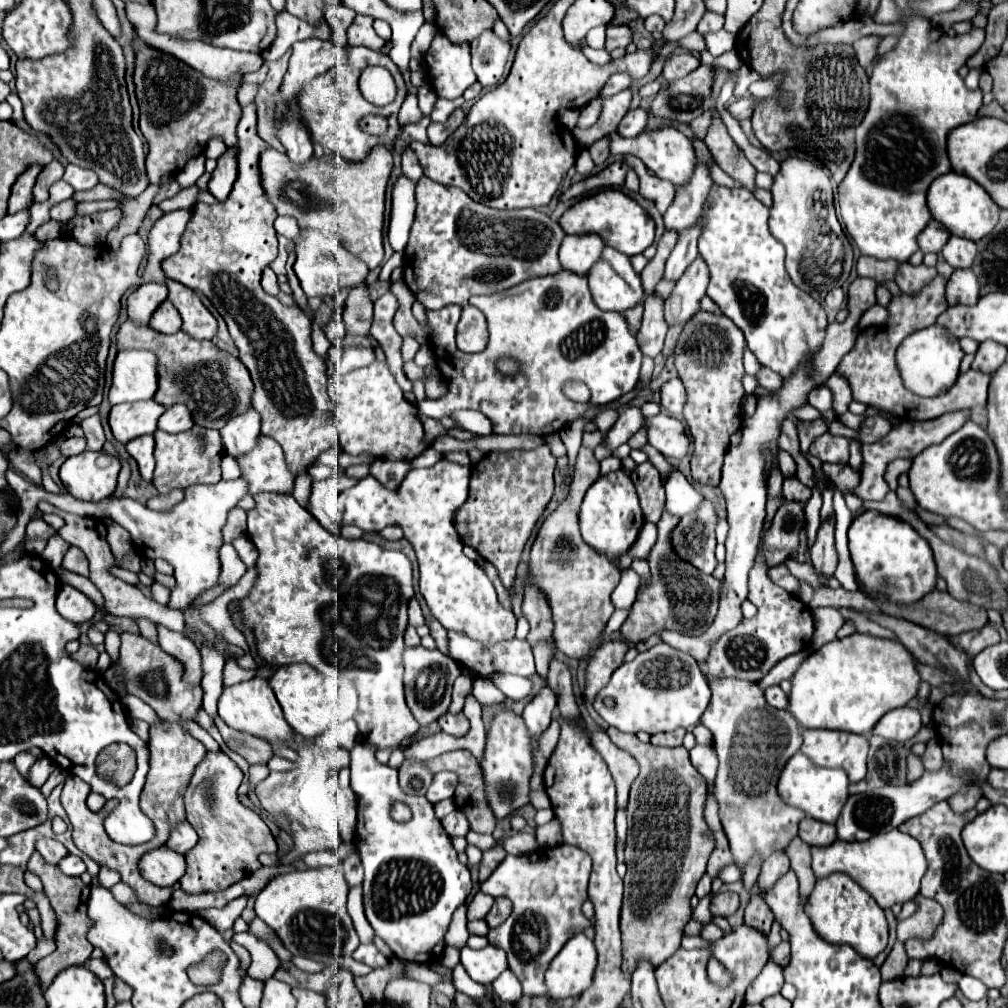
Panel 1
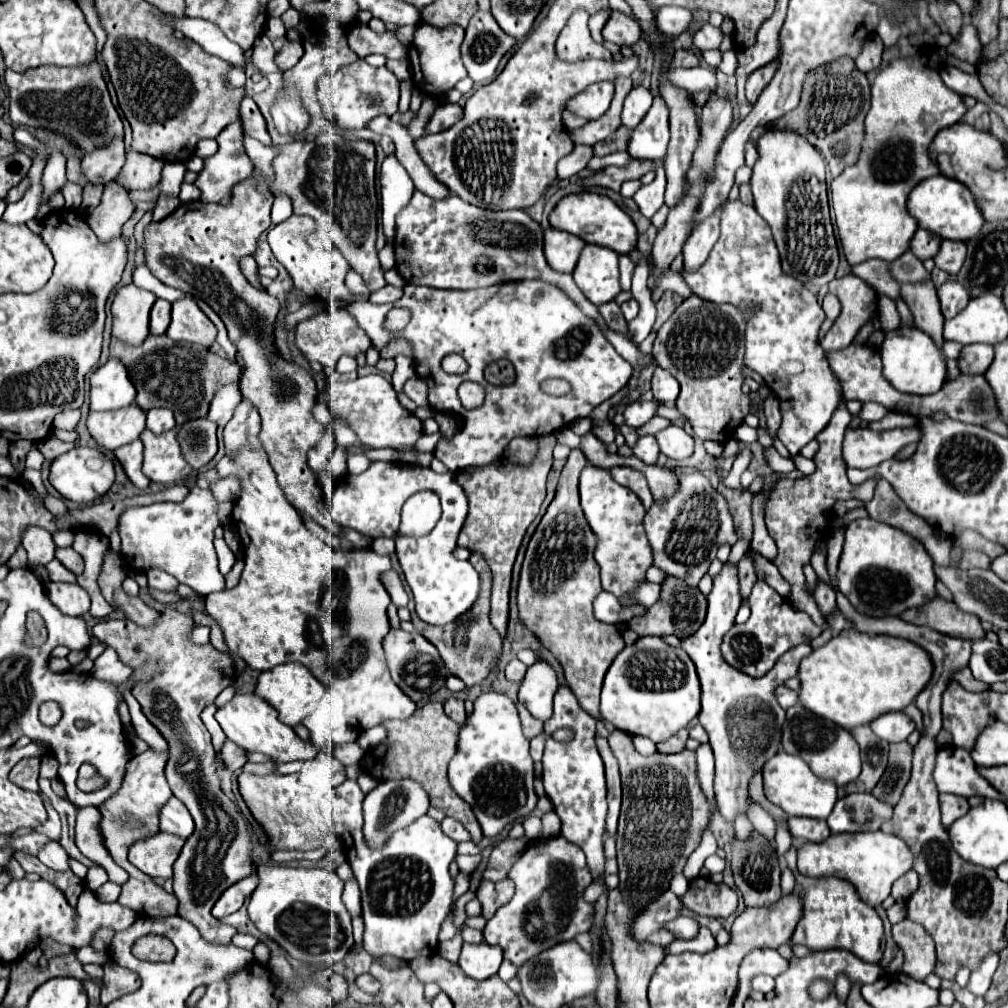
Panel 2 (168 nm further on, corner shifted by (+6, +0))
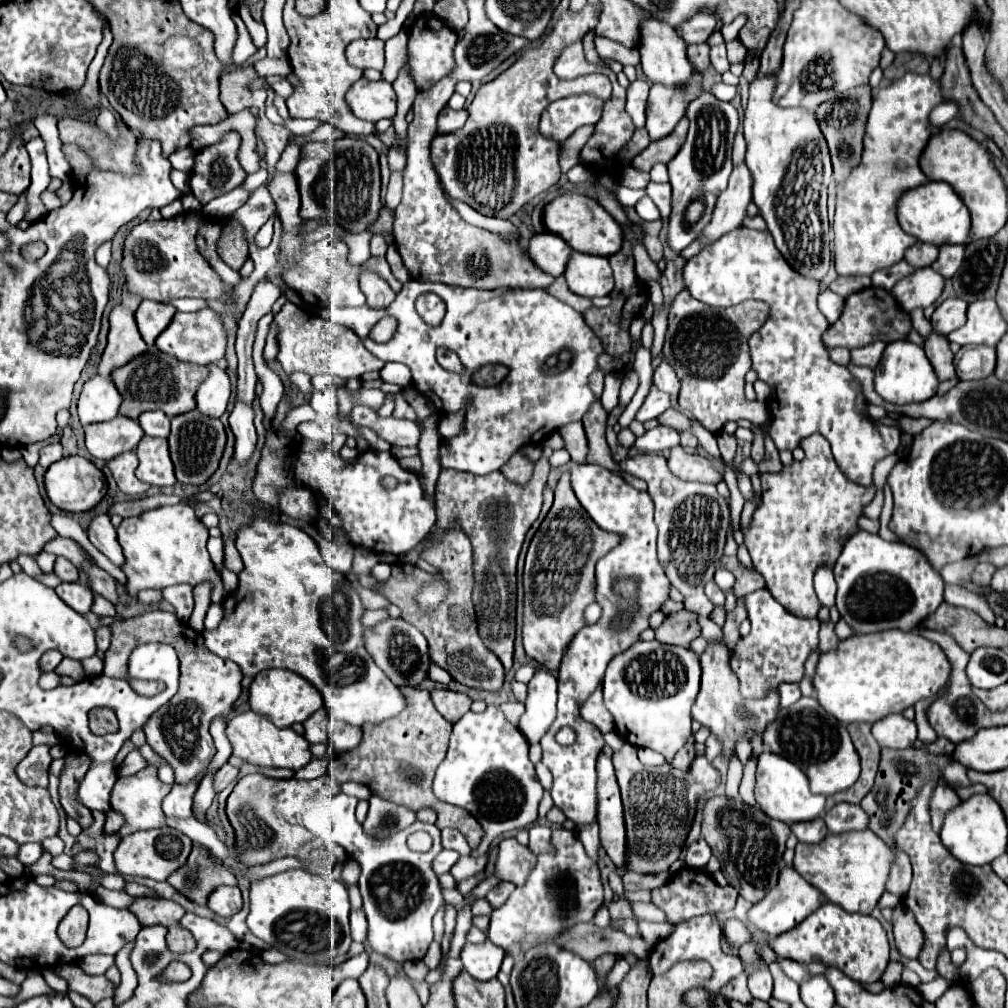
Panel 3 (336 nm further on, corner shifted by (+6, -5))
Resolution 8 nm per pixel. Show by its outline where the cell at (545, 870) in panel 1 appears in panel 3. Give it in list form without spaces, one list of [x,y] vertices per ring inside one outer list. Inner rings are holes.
[[[558,827],[554,829],[552,843],[556,847],[556,855],[540,855],[528,883],[524,887],[516,887],[508,901],[500,909],[492,911],[488,939],[504,947],[510,955],[520,953],[522,943],[534,945],[540,941],[550,941],[576,923],[590,921],[602,905],[600,869],[586,855],[576,833]]]

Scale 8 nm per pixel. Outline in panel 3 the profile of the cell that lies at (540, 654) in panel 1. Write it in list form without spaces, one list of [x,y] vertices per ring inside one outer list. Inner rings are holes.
[[[538,669],[528,683],[526,711],[518,723],[528,743],[536,745],[546,735],[548,727],[556,719],[556,699],[558,699],[556,677],[546,669]]]

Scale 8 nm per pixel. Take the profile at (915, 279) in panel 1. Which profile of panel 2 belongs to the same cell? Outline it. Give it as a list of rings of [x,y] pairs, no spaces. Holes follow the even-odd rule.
[[[924,280],[924,282],[916,282],[916,284],[902,284],[900,296],[908,304],[908,308],[914,316],[916,328],[934,336],[936,346],[942,348],[944,316],[940,312],[940,300],[936,296],[936,288],[934,288],[932,280]]]

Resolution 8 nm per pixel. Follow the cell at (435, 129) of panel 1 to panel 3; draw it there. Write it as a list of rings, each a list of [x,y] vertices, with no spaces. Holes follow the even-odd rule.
[[[444,107],[438,115],[438,133],[452,133],[452,131],[458,131],[468,119],[468,111],[466,109],[460,109],[460,111],[454,111],[450,107]]]

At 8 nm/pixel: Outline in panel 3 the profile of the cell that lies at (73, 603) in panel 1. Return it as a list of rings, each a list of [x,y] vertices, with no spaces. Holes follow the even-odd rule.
[[[78,581],[76,583],[60,583],[56,587],[56,595],[80,615],[86,615],[92,609],[92,603],[94,603],[92,589],[78,583]]]

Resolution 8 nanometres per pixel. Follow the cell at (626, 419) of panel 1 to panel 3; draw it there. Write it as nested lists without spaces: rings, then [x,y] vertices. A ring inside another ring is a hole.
[[[652,385],[652,387],[650,387],[650,393],[646,395],[646,399],[644,399],[642,407],[640,407],[640,411],[636,413],[636,419],[644,423],[644,421],[648,421],[648,419],[658,417],[658,415],[664,413],[668,407],[670,407],[670,397]]]

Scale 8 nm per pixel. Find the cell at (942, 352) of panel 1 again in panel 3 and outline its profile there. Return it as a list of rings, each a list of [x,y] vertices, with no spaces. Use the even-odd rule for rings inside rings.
[[[892,341],[886,345],[884,355],[878,363],[878,367],[874,369],[874,389],[876,393],[892,405],[908,405],[908,403],[918,403],[918,401],[926,401],[930,397],[936,395],[938,389],[938,377],[924,353],[922,347],[910,343],[910,341]]]

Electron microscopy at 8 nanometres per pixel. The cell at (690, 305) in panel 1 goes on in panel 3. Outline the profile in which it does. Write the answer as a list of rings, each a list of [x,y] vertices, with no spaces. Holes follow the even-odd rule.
[[[740,163],[734,167],[728,189],[718,197],[712,221],[702,231],[700,237],[708,243],[714,243],[724,233],[738,229],[746,217],[746,207],[750,205],[750,201],[752,201],[752,175],[746,163]]]

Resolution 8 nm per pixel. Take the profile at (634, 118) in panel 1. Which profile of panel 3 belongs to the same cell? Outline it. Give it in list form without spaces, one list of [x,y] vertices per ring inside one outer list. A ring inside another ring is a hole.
[[[634,81],[628,87],[628,101],[626,101],[626,111],[630,113],[632,121],[636,127],[644,127],[646,123],[646,99],[648,99],[648,89],[650,85],[646,81]]]

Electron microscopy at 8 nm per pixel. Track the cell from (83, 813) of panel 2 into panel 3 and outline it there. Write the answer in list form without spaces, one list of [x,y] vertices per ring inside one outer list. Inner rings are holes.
[[[128,883],[126,885],[126,893],[132,895],[132,897],[146,897],[146,895],[152,895],[152,897],[158,897],[156,891],[148,889],[146,885],[138,885],[138,883]]]

